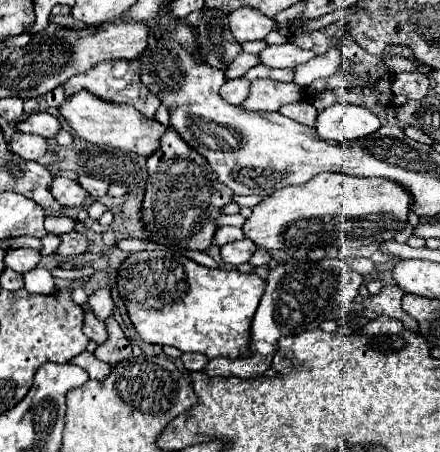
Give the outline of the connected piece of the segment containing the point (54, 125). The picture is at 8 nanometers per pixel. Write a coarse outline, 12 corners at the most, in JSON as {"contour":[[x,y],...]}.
{"contour":[[32,113],[16,127],[54,139],[62,129],[58,117]]}

